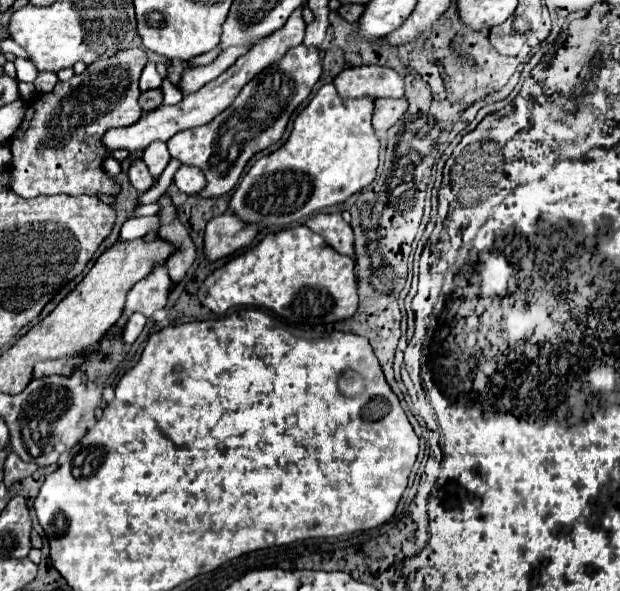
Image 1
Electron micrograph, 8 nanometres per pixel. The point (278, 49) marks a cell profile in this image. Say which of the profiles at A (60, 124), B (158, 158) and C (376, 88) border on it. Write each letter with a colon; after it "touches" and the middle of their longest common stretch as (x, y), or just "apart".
A: touches (115, 127)
B: touches (153, 141)
C: apart

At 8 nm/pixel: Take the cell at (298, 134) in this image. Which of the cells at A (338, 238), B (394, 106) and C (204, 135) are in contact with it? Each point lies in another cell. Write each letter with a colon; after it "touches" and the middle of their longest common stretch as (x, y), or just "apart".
A: touches (310, 215)
B: touches (371, 118)
C: touches (238, 181)

